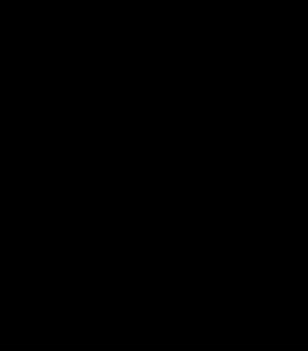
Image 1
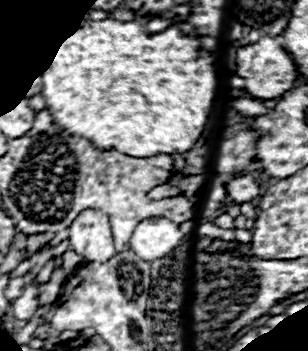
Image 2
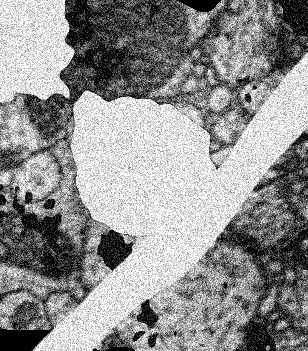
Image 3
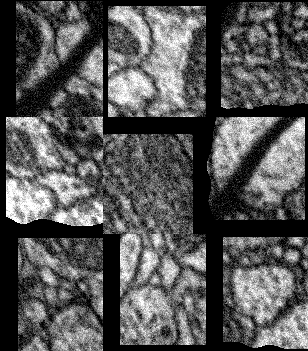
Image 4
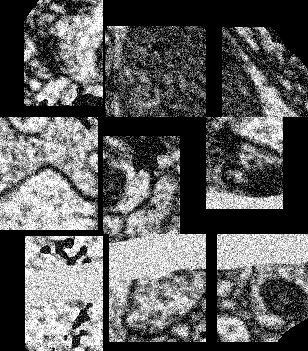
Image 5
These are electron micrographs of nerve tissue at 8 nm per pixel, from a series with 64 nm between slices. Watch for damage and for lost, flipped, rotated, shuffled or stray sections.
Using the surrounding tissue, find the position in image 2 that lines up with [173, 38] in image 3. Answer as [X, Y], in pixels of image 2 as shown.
[234, 265]

